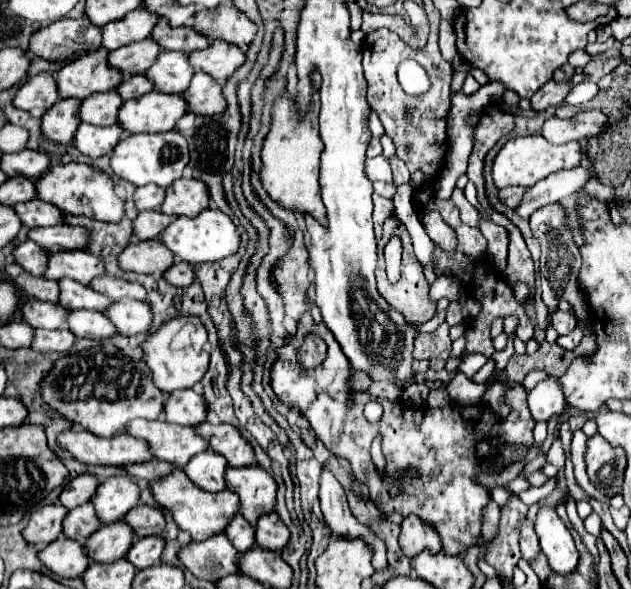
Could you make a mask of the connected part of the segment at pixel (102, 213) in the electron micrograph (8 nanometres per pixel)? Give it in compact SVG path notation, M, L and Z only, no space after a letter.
M62 164L48 168L38 180L36 180L36 194L40 200L54 204L64 214L78 214L88 216L102 222L120 222L124 214L124 200L120 200L114 194L112 180L92 166L86 164Z

